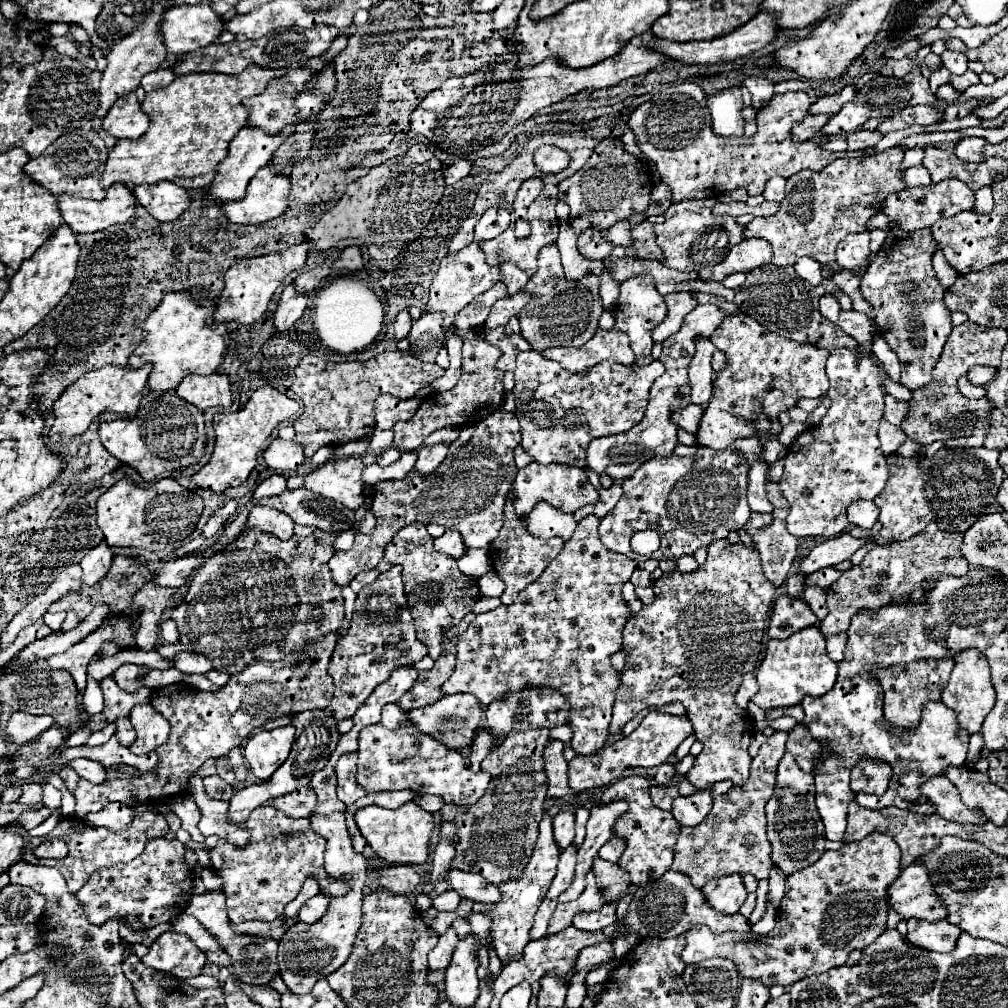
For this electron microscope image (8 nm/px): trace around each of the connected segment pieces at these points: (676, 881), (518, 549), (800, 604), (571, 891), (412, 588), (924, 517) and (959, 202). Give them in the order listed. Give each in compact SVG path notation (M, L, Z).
M667 870L659 880L655 880L655 884L647 884L647 888L637 888L633 902L629 906L629 914L625 918L625 930L635 930L639 932L643 938L647 936L679 936L683 932L687 932L687 928L691 928L691 924L705 924L711 928L713 934L723 934L723 932L751 932L751 924L743 914L717 914L715 910L711 910L705 900L703 900L703 892L699 888L695 888L691 884L691 878L681 874L681 872L673 872Z
M513 488L509 490L509 496L507 496L507 502L505 502L505 508L503 508L503 520L505 520L503 530L501 530L499 538L495 538L495 542L491 542L491 564L493 564L493 570L505 582L505 592L501 594L503 604L513 604L517 600L519 592L527 584L531 584L535 578L539 578L543 574L547 564L563 550L563 544L565 544L561 538L551 538L551 540L543 542L541 538L531 536L527 532L527 524L523 522L523 518L515 512L511 496L513 496Z
M779 596L771 614L771 624L769 624L769 638L779 638L785 640L791 634L813 626L817 622L817 616L809 610L809 606L801 598L791 598L791 596Z
M623 802L591 808L591 816L587 822L587 836L585 836L585 842L579 848L579 856L577 856L575 876L573 876L569 888L563 894L559 894L559 898L557 898L559 904L565 904L565 902L581 896L581 892L585 888L585 874L591 870L597 850L613 836L611 828L613 828L615 816L621 816L625 810L627 810L627 804L623 804Z
M413 522L401 528L395 534L395 538L385 546L383 558L391 564L403 566L405 596L407 596L411 616L415 620L417 638L429 648L429 656L437 660L439 654L443 652L445 630L457 626L463 620L463 616L467 616L473 610L477 602L477 594L473 598L473 590L477 590L475 580L465 576L457 568L457 560L453 556L435 552L433 537L421 522Z
M941 448L935 456L903 458L891 454L889 480L883 492L873 500L879 506L878 521L883 524L875 540L877 544L891 544L907 540L925 530L929 522L937 522L939 530L965 532L979 516L989 514L999 492L1003 470L997 462L999 450L987 448Z
M955 178L943 180L939 184L929 184L929 186L919 186L919 188L907 188L899 194L890 194L881 207L883 213L894 222L900 224L904 232L914 232L917 228L927 228L931 226L935 220L941 218L949 218L957 212L963 210L973 210L975 206L975 194L961 182Z

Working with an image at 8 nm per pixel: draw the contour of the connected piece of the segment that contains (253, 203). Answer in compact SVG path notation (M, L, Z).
M271 162L263 168L259 168L259 172L251 178L249 186L247 186L247 194L243 200L235 200L235 202L223 202L221 210L225 212L229 222L241 222L241 224L261 224L267 220L273 220L277 216L281 216L287 210L287 196L289 196L289 188L291 188L291 180L289 176L283 174L275 174L271 168Z

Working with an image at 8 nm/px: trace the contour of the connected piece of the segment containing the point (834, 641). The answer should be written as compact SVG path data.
M847 634L839 636L827 636L827 654L831 660L841 662L843 660L843 648L846 648Z

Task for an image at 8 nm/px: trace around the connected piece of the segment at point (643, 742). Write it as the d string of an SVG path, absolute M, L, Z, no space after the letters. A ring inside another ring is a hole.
M649 712L643 722L629 734L619 740L613 740L603 748L603 754L591 754L591 756L575 756L569 762L569 788L579 794L581 790L587 788L605 788L607 784L613 784L623 776L625 768L631 766L643 766L643 768L653 768L663 764L675 750L677 746L691 734L691 722L687 716L673 716L673 714L663 714L663 712Z

